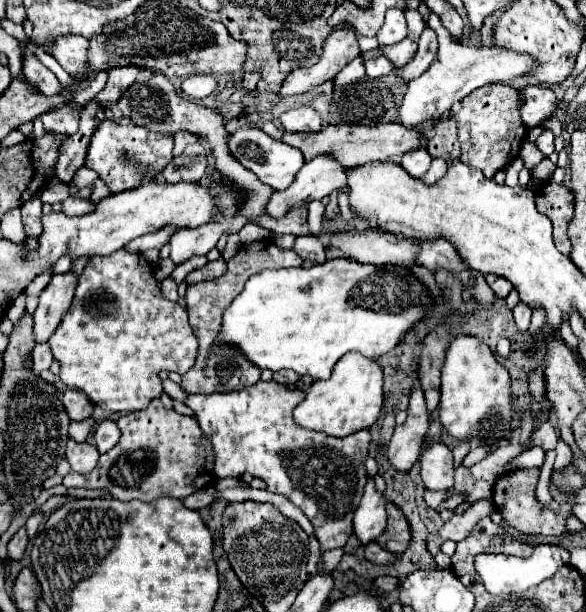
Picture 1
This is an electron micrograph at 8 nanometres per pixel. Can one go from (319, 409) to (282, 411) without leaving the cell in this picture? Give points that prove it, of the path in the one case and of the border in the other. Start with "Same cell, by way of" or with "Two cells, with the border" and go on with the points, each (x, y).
Two cells, with the border (306, 390), (306, 398), (293, 412), (294, 421), (298, 425), (312, 431), (321, 431), (334, 437), (347, 437), (362, 429), (371, 430)

